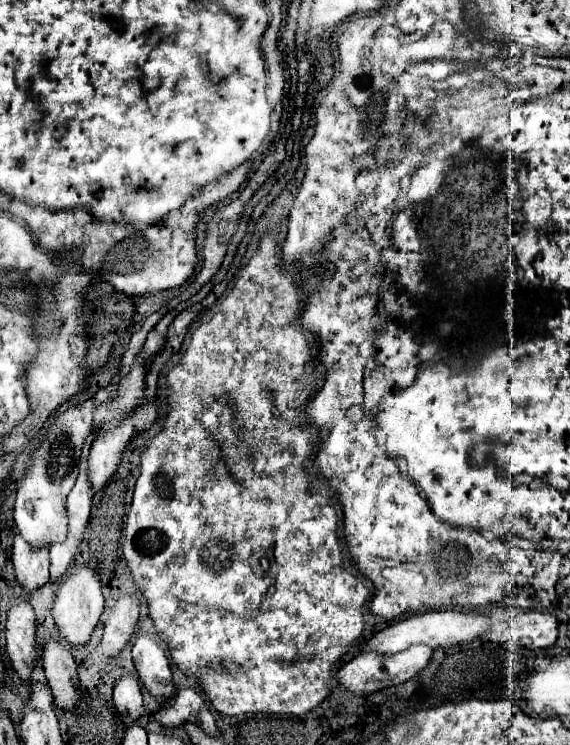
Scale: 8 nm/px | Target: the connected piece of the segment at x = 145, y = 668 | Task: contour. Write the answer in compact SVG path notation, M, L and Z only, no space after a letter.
M138 633L132 647L132 657L138 669L138 675L144 687L150 691L150 695L162 701L168 701L168 697L176 693L176 687L172 683L170 663L162 641L156 641L148 633Z

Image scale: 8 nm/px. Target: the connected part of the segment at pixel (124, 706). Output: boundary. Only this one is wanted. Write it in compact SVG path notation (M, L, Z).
M132 673L120 677L118 683L114 685L114 707L120 711L126 723L136 721L144 713L140 683Z

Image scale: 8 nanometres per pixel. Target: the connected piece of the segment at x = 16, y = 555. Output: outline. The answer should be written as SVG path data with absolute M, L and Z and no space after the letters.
M16 525L12 527L14 533L14 547L12 547L12 563L16 571L18 583L26 591L36 591L48 581L48 547L40 547L40 551L34 551L28 541L20 535Z

